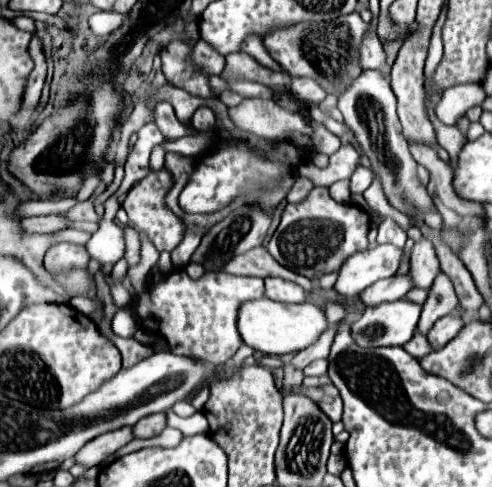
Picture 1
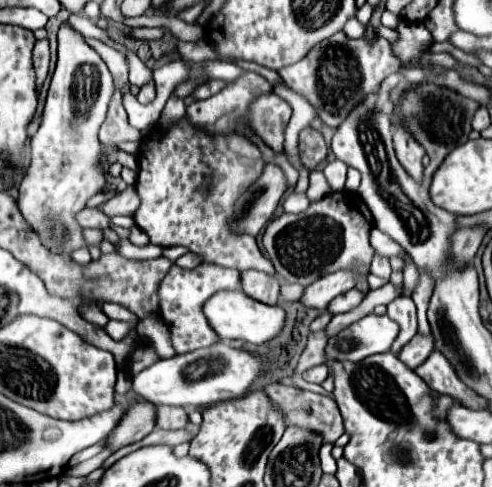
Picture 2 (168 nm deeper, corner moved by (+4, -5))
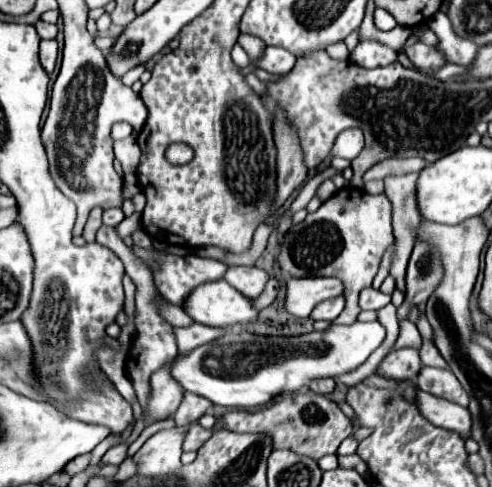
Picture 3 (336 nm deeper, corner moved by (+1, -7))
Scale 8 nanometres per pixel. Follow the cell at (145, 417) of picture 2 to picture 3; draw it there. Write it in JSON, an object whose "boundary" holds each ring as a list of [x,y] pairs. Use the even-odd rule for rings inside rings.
{"boundary":[[[166,363],[158,371],[154,371],[154,375],[150,379],[152,393],[150,393],[150,401],[146,407],[150,421],[166,419],[168,415],[172,415],[184,397],[184,389],[172,377],[172,367],[174,367],[174,363]]]}

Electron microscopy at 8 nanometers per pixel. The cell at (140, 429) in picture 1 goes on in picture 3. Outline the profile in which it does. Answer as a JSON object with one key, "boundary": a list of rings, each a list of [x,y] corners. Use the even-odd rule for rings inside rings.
{"boundary":[[[186,393],[184,399],[182,399],[182,403],[180,403],[180,407],[178,407],[178,411],[174,413],[174,421],[176,421],[176,425],[196,423],[212,407],[214,405],[208,399],[200,397],[196,393]]]}

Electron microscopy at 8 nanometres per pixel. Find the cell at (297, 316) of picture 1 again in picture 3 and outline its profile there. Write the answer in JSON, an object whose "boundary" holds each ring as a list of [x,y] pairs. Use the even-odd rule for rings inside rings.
{"boundary":[[[224,279],[194,287],[184,301],[184,311],[194,321],[210,327],[250,323],[258,317],[258,311],[250,305],[250,301]]]}

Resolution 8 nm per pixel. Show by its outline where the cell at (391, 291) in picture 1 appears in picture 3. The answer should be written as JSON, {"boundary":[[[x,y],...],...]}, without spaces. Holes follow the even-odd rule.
{"boundary":[[[340,295],[340,297],[334,297],[334,299],[326,299],[326,301],[318,303],[318,305],[312,309],[310,319],[312,319],[312,321],[320,321],[320,319],[324,319],[324,321],[334,321],[334,319],[342,313],[342,309],[344,309],[344,297],[342,297],[342,295]]]}

